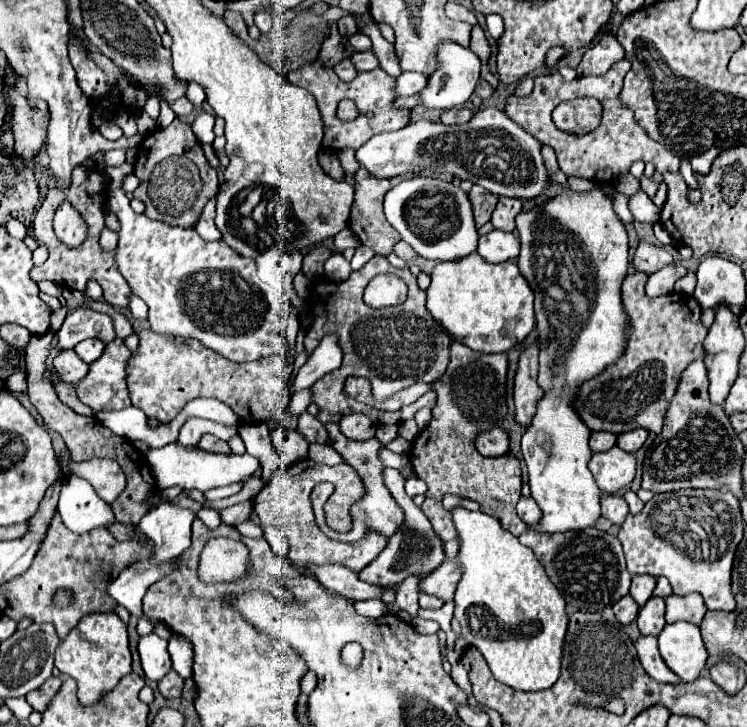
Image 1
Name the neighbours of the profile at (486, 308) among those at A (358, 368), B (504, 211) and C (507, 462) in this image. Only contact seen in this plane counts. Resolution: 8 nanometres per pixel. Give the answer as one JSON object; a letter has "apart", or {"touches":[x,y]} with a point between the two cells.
{"A":{"touches":[434,318]},"B":{"touches":[503,231]},"C":{"touches":[476,351]}}

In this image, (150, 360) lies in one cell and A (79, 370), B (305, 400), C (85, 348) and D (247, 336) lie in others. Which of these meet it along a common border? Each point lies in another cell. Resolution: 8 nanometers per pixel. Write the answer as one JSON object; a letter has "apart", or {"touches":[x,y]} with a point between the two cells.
{"A":"apart","B":{"touches":[287,404]},"C":"apart","D":{"touches":[210,348]}}

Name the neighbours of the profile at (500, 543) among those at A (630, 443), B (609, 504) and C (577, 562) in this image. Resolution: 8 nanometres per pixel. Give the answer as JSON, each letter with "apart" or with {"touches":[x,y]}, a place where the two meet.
{"A":"apart","B":"apart","C":{"touches":[544,569]}}

